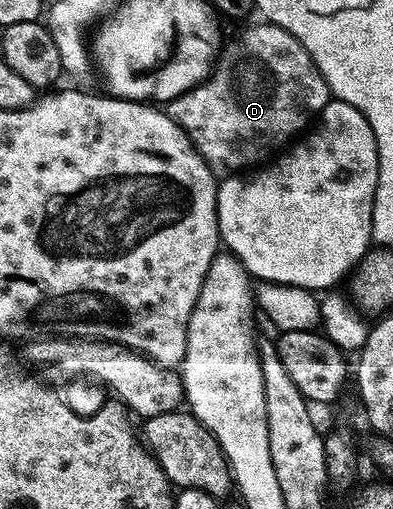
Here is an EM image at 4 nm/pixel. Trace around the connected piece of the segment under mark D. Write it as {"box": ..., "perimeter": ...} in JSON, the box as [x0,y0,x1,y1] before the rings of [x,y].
{"box":[165,23,332,174],"perimeter":[[[258,23],[253,25],[252,28],[245,29],[232,44],[224,43],[213,65],[213,71],[207,79],[203,83],[198,84],[196,88],[190,88],[188,92],[181,94],[176,100],[170,101],[165,108],[167,115],[173,117],[179,123],[180,128],[187,131],[191,145],[203,155],[204,160],[211,167],[211,171],[216,174],[239,174],[244,170],[251,170],[256,166],[262,165],[272,155],[270,152],[274,148],[280,147],[279,149],[282,149],[288,142],[294,141],[312,123],[313,118],[318,117],[328,100],[332,99],[331,91],[325,82],[325,78],[319,73],[317,66],[311,63],[311,55],[301,46],[301,42],[297,42],[297,38],[293,38],[293,34],[289,34],[284,28],[279,28],[275,24]]]}

